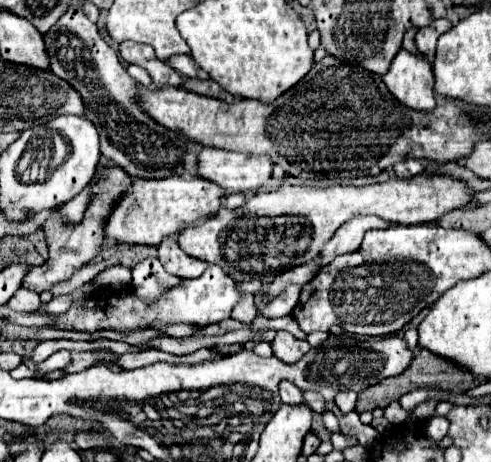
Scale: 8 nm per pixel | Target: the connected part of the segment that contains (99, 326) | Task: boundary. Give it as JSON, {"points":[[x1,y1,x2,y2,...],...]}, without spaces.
{"points":[[209,266,199,278,181,278,181,284,163,292,157,300,145,302,131,288,121,288,117,292,97,292,97,294,81,294,73,300,71,308,59,316,55,316,55,328,75,330,75,332,97,332,97,330,113,330,121,334,137,332,151,328,153,322,165,324,193,324,193,326,209,326,221,320,231,318,235,304,243,298,243,292,237,284,219,268]]}

